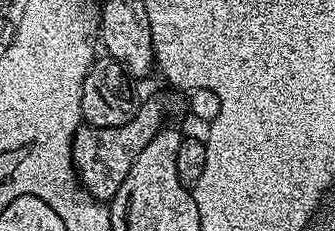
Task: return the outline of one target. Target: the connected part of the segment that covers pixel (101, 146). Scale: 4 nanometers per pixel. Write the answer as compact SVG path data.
M153 97L150 101L142 100L137 106L135 115L127 119L119 127L95 127L82 124L73 137L73 167L77 170L77 179L81 182L82 189L90 197L101 203L108 203L119 191L123 179L127 179L127 171L131 171L131 163L155 139L155 135L163 127L161 112L165 105L159 98Z

